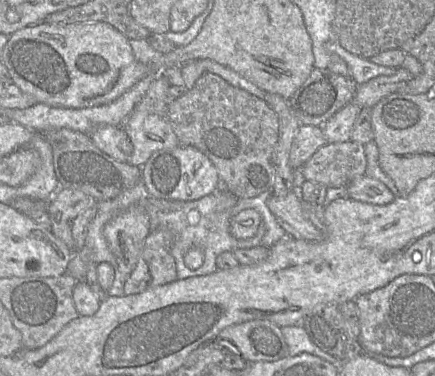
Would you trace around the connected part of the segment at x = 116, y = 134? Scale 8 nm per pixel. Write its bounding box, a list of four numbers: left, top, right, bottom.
[89,125,133,163]

